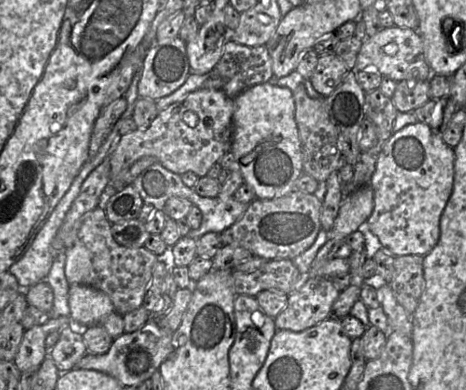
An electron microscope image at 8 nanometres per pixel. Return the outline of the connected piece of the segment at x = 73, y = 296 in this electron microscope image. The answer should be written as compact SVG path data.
M71 284L68 295L69 317L80 328L99 324L103 318L115 312L109 296L91 286Z

